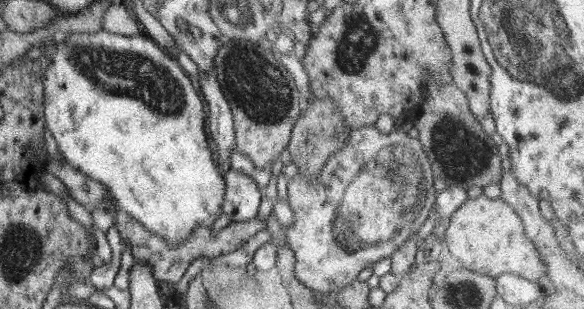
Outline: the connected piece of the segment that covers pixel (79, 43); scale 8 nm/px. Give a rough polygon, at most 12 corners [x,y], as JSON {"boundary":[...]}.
{"boundary":[[144,32],[67,34],[45,125],[168,245],[226,195],[204,103]]}

